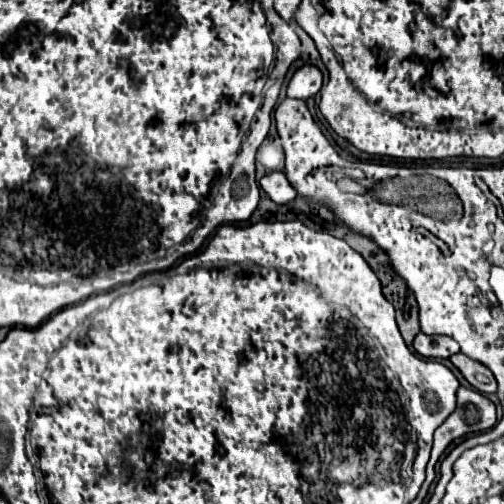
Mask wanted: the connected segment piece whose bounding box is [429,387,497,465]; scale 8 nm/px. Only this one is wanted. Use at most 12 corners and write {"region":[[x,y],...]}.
{"region":[[459,387],[457,407],[435,429],[431,465],[463,435],[495,425],[495,405]]}

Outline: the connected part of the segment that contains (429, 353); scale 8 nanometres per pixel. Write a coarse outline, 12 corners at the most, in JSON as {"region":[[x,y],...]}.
{"region":[[447,335],[415,337],[413,347],[427,359],[449,359],[459,351]]}

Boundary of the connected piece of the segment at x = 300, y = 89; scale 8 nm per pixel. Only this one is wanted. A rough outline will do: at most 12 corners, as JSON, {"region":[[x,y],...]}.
{"region":[[301,65],[289,85],[287,97],[309,99],[323,85],[315,65]]}

